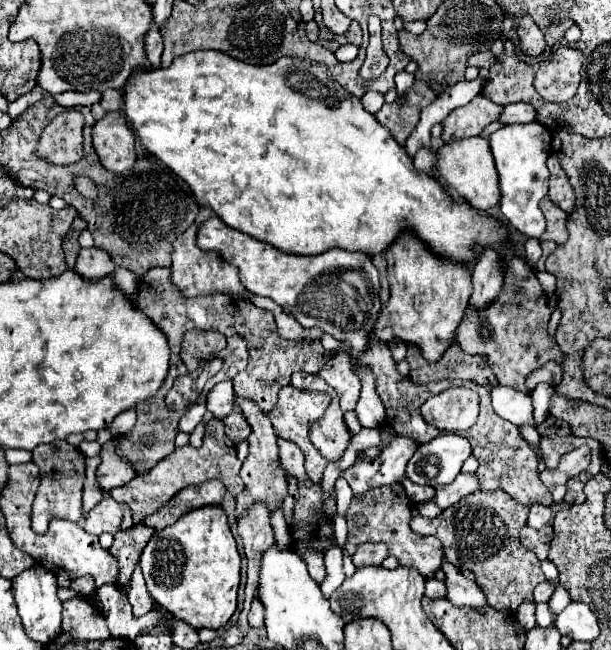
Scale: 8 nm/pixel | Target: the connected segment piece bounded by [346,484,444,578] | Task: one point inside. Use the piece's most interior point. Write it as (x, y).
(387, 511)

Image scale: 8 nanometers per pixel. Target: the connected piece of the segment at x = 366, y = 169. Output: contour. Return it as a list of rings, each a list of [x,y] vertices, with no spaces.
[[[218,50],[190,52],[190,54],[184,54],[182,58],[174,58],[174,62],[168,68],[154,68],[154,70],[146,70],[146,68],[136,70],[134,68],[130,78],[126,80],[122,98],[124,98],[122,112],[124,112],[124,118],[128,120],[132,132],[140,138],[140,142],[152,156],[156,156],[160,162],[164,162],[176,176],[180,176],[190,186],[190,190],[196,196],[200,206],[212,208],[214,214],[228,226],[232,226],[240,232],[246,232],[262,242],[268,242],[268,244],[276,246],[278,250],[282,248],[288,254],[310,256],[310,254],[322,254],[330,248],[344,248],[344,250],[352,250],[352,252],[360,250],[360,252],[366,252],[368,256],[376,256],[376,254],[382,254],[386,250],[386,246],[390,246],[390,242],[394,242],[394,238],[402,230],[412,230],[422,240],[426,240],[426,244],[432,246],[434,252],[448,256],[452,260],[458,260],[458,262],[464,262],[470,258],[472,246],[476,246],[478,252],[482,250],[482,246],[492,246],[492,248],[500,250],[500,254],[504,258],[508,258],[508,254],[510,254],[508,248],[504,246],[504,242],[508,238],[508,230],[502,228],[494,218],[476,216],[470,206],[458,204],[444,190],[444,186],[440,186],[434,178],[430,178],[424,172],[418,172],[412,164],[412,158],[404,152],[404,148],[398,146],[394,142],[394,138],[390,138],[390,132],[384,126],[380,126],[372,114],[368,114],[362,108],[362,102],[358,98],[354,98],[352,94],[346,94],[346,90],[336,86],[328,68],[320,62],[310,62],[310,60],[302,60],[302,58],[280,58],[278,62],[268,64],[268,66],[250,66],[250,64],[238,62]]]

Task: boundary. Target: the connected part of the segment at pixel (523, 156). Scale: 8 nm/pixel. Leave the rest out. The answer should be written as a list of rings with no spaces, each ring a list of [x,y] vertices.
[[[540,122],[508,124],[490,136],[490,150],[494,154],[496,170],[500,174],[502,214],[526,238],[540,238],[546,228],[546,220],[538,208],[538,202],[546,196],[548,190],[550,172],[546,160],[552,152],[552,132]]]

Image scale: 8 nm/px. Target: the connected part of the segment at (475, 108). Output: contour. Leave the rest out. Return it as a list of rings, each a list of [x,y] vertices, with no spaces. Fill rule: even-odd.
[[[478,94],[472,102],[468,102],[462,108],[452,110],[446,120],[442,122],[444,142],[456,142],[456,140],[466,140],[472,136],[480,136],[482,130],[496,122],[502,114],[502,106],[494,104],[486,96]]]

